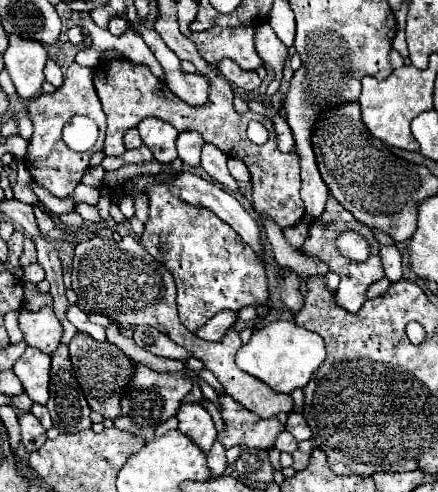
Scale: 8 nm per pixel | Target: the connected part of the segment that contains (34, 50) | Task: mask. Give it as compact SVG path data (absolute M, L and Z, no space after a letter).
M15 34L9 36L9 46L5 50L5 68L23 98L33 98L45 82L43 68L47 62L47 50L35 40L25 40Z

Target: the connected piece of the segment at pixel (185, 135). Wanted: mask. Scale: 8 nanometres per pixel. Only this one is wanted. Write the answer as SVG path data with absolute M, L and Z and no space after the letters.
M181 132L177 138L179 158L189 166L199 166L203 144L205 144L205 140L199 132Z

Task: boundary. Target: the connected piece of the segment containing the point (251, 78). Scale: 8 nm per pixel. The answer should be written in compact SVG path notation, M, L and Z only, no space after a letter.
M231 60L219 62L217 68L219 68L219 72L221 72L231 84L235 84L237 88L243 88L243 90L247 90L247 92L257 90L259 84L261 84L261 78L259 78L255 72L245 72L245 70L237 68L237 64L233 64Z

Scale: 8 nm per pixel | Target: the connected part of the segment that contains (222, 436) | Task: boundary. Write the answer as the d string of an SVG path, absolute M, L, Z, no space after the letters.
M219 394L221 418L225 422L225 430L219 432L219 442L225 448L245 446L245 448L273 448L277 434L283 430L283 424L277 418L261 420L253 416L253 412L245 412L241 404L237 404L227 394Z

